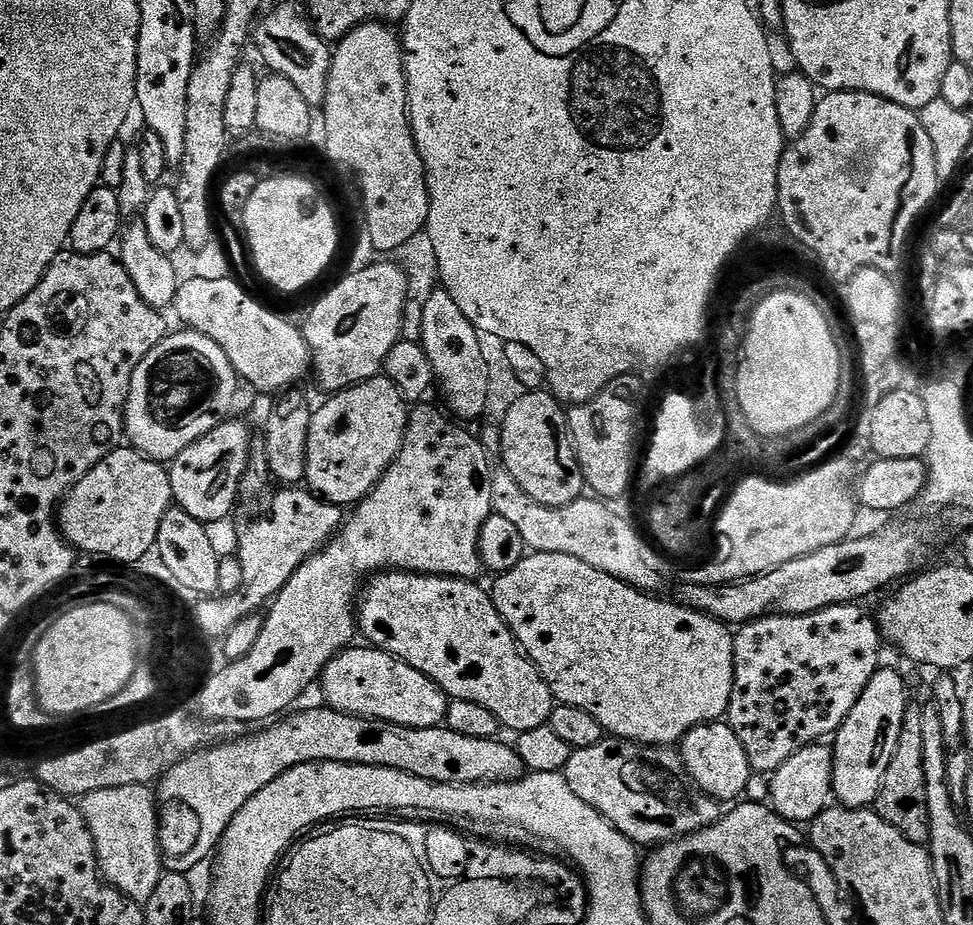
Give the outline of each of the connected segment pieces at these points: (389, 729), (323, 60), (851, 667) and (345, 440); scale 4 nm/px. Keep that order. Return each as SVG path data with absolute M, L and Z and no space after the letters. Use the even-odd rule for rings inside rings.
M327 706L318 708L304 708L300 712L293 711L291 714L285 715L283 718L277 719L275 722L269 723L268 728L257 730L250 736L242 737L232 743L215 744L212 747L204 747L198 752L190 753L184 761L178 762L173 768L169 769L158 780L158 811L160 814L160 855L162 864L167 871L191 873L191 868L196 868L208 855L211 857L213 853L220 847L220 840L224 836L224 831L230 826L230 822L234 818L234 814L238 814L238 810L242 810L242 806L246 806L246 802L250 802L250 798L254 798L254 794L258 794L266 786L270 786L270 782L274 782L282 774L286 774L292 768L297 768L303 764L320 764L323 760L329 760L335 764L365 764L371 768L393 768L394 771L406 776L417 776L423 780L428 780L432 784L498 784L510 780L518 780L525 775L526 769L522 758L517 754L515 747L511 743L500 744L499 739L483 740L482 738L466 738L466 734L458 734L454 730L450 730L447 726L438 728L407 728L401 724L391 724L385 720L369 720L366 716L351 716L349 712L336 712L333 708Z
M284 4L273 12L267 12L254 25L254 48L256 44L269 73L290 78L290 82L298 86L298 91L302 93L302 98L306 98L308 105L314 110L319 109L326 98L333 49L316 31L303 11L300 13L298 9Z
M854 603L823 608L805 616L769 614L735 633L736 669L726 723L738 734L753 773L776 773L792 755L823 741L823 736L831 737L854 710L854 702L862 698L862 690L881 667L882 633L877 621L860 608L863 607L859 603Z
M384 374L355 384L344 392L327 397L328 401L313 411L310 434L306 438L306 470L304 480L307 487L322 500L341 506L355 506L371 492L372 488L386 474L386 470L400 453L404 435L408 429L409 405L398 386Z

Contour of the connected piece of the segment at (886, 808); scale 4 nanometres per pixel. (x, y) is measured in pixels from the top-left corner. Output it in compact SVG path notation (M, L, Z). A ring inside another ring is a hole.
M909 703L902 722L902 734L898 738L894 758L890 758L890 770L886 770L886 778L882 782L874 810L910 842L927 845L930 838L930 814L926 806L926 770L922 762L923 717L921 705Z

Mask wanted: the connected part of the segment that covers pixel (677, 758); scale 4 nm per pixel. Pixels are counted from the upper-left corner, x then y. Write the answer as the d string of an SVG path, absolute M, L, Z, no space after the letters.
M606 738L598 746L575 749L563 774L570 782L570 790L586 806L594 806L637 846L659 846L701 832L722 815L721 805L689 778L684 759L672 746L654 748L632 740Z

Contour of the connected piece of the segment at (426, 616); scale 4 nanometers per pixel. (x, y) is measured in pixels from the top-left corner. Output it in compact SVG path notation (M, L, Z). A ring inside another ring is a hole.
M385 570L379 574L373 575L367 581L366 587L363 589L362 595L358 600L358 628L365 636L367 643L371 647L379 648L385 652L389 652L396 660L406 662L414 670L418 670L422 674L426 674L444 691L444 695L453 700L465 700L466 702L478 702L478 706L486 706L486 710L490 710L490 714L494 714L494 718L498 718L501 725L505 729L513 728L513 733L519 734L526 730L534 730L535 728L543 728L551 721L552 710L554 707L554 697L550 686L542 678L542 674L536 669L536 665L524 655L521 647L516 642L512 631L506 626L506 622L498 614L498 610L494 606L491 595L487 591L484 592L479 588L479 583L470 580L459 580L458 578L450 578L449 576L423 576L421 572L398 572L395 570Z

